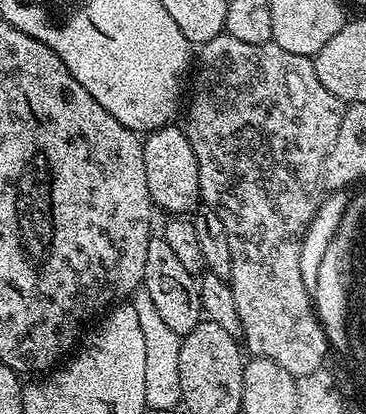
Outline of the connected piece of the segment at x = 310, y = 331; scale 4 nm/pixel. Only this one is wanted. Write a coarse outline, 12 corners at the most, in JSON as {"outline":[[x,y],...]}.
{"outline":[[228,32],[184,128],[250,357],[328,361],[300,275],[344,103]]}

